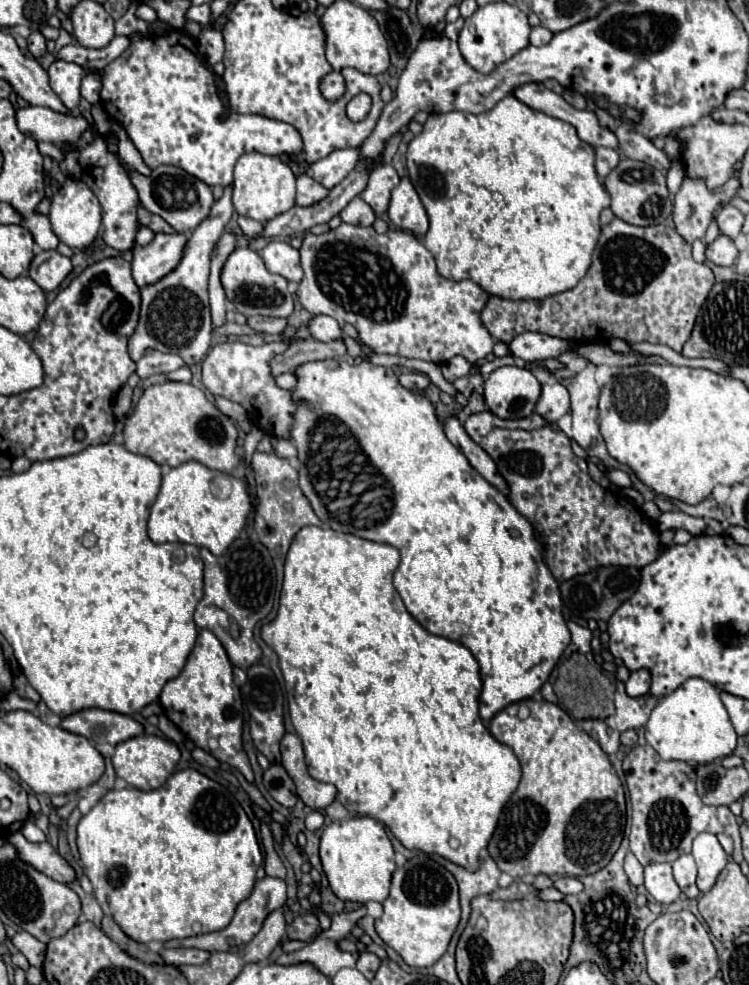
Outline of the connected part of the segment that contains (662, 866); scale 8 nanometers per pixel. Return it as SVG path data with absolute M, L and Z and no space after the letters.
M650 863L644 869L644 887L658 903L674 903L682 893L668 863Z

